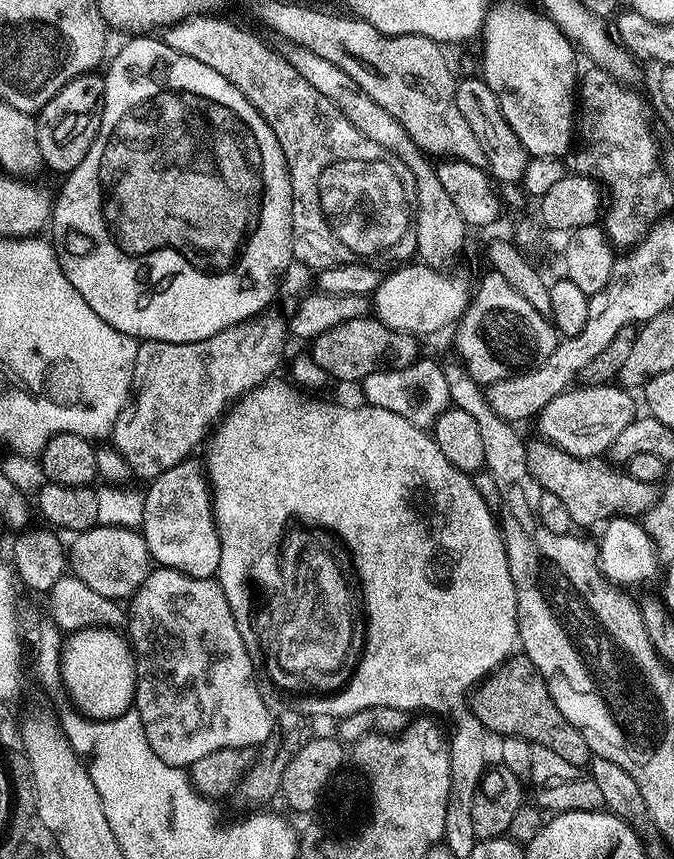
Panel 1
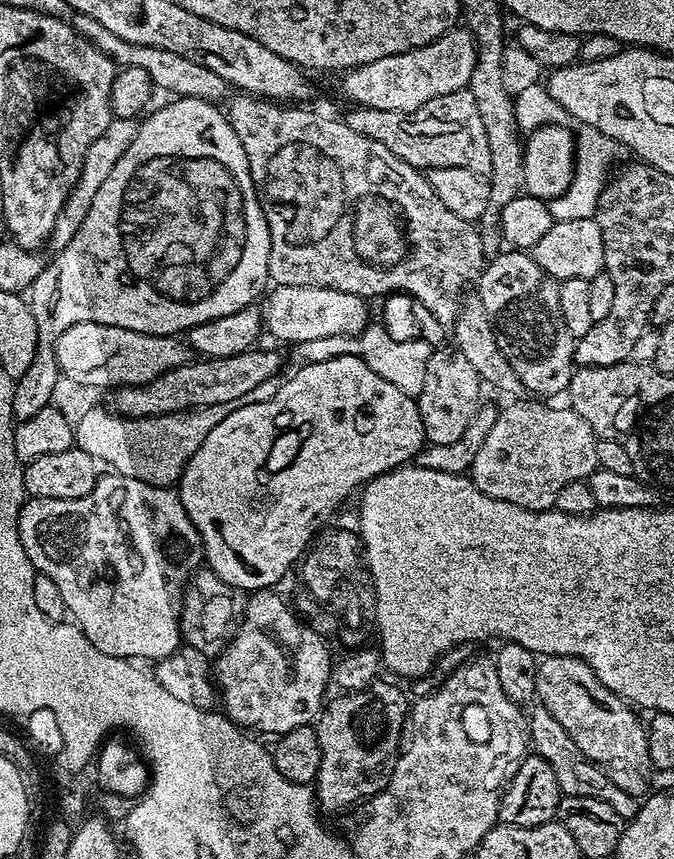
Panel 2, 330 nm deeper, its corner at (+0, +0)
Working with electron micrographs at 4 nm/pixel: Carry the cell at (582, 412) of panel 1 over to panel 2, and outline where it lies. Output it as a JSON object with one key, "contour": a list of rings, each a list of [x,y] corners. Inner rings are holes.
{"contour":[[[520,400],[499,409],[494,427],[478,450],[470,469],[470,478],[495,500],[514,502],[526,510],[547,512],[555,509],[556,495],[562,486],[575,480],[587,480],[598,466],[597,436],[571,406],[547,408],[532,400]]]}

